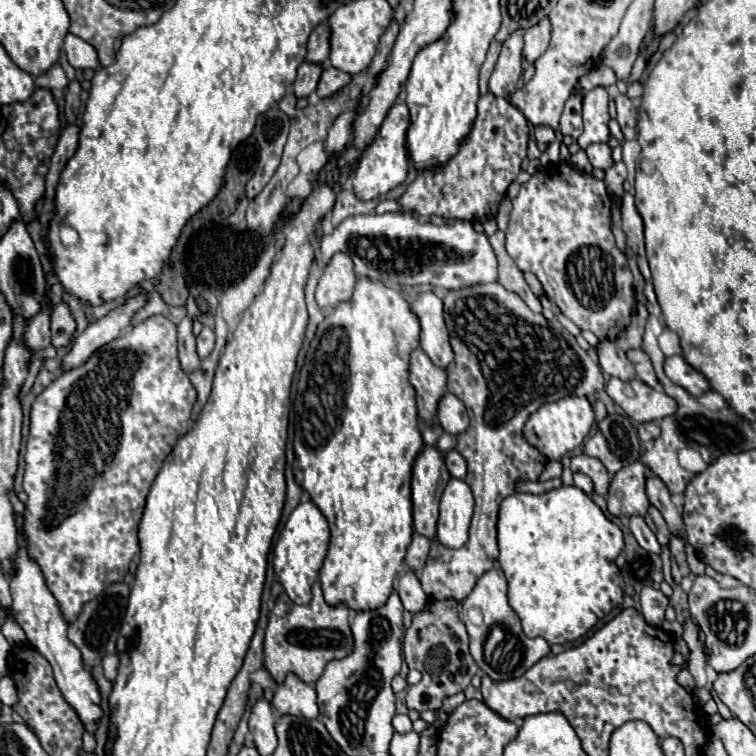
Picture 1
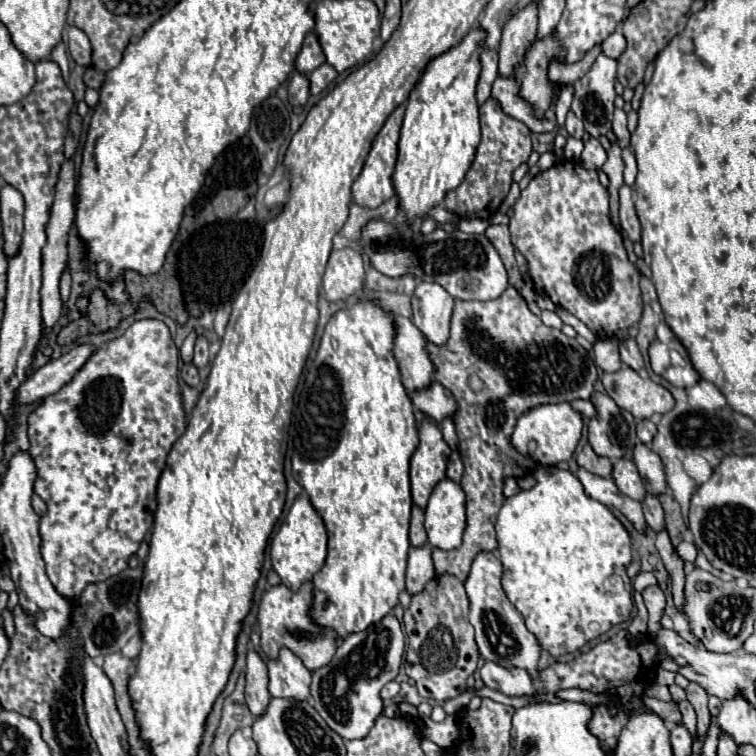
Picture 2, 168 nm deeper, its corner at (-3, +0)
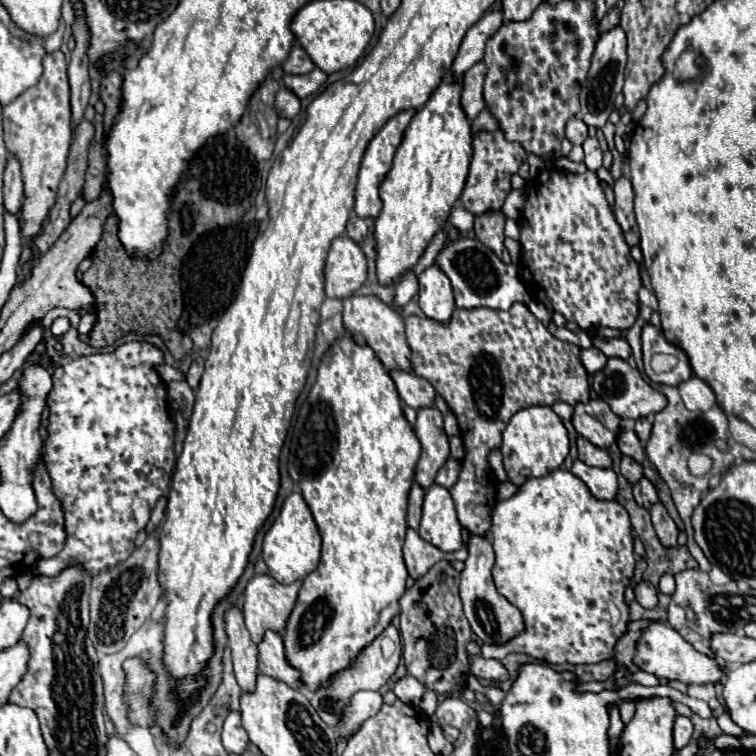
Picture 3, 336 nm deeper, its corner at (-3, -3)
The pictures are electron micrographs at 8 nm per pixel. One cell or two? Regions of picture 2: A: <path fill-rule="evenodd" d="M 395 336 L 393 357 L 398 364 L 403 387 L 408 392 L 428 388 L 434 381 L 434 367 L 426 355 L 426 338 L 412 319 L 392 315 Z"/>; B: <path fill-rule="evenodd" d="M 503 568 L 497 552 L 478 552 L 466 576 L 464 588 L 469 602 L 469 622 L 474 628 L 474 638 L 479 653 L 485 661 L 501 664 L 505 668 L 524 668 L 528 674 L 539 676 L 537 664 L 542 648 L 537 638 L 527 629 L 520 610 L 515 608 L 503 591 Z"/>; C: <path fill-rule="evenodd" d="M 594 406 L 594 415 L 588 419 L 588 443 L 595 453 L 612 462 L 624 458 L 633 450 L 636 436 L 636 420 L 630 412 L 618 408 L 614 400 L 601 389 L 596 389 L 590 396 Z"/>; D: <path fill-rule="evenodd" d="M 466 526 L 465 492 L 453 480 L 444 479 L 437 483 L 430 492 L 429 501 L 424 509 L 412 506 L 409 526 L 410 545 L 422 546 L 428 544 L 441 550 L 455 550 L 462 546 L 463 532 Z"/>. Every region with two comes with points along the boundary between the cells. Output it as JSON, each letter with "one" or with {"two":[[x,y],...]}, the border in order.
{"A":"one","B":"one","C":"one","D":{"two":[[424,509],[423,527],[428,542]]}}

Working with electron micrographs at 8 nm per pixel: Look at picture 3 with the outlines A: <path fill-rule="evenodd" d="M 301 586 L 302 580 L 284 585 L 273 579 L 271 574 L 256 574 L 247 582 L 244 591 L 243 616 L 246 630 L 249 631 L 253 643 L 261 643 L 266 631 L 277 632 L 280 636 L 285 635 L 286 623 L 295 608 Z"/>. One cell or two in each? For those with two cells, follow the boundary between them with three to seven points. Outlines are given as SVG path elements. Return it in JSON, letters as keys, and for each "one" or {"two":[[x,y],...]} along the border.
{"A":"one"}

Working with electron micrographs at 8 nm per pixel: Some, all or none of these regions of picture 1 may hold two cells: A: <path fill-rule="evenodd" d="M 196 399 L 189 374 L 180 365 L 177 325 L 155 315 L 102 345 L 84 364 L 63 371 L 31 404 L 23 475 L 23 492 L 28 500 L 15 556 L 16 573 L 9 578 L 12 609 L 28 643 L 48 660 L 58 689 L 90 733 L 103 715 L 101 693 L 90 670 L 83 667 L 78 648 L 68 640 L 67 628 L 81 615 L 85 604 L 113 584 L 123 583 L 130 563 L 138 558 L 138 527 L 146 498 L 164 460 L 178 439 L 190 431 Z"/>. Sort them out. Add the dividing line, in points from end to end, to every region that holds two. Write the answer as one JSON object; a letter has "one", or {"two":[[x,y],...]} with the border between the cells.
{"A":{"two":[[20,534],[24,537],[27,555],[41,571],[47,589],[68,624]]}}

